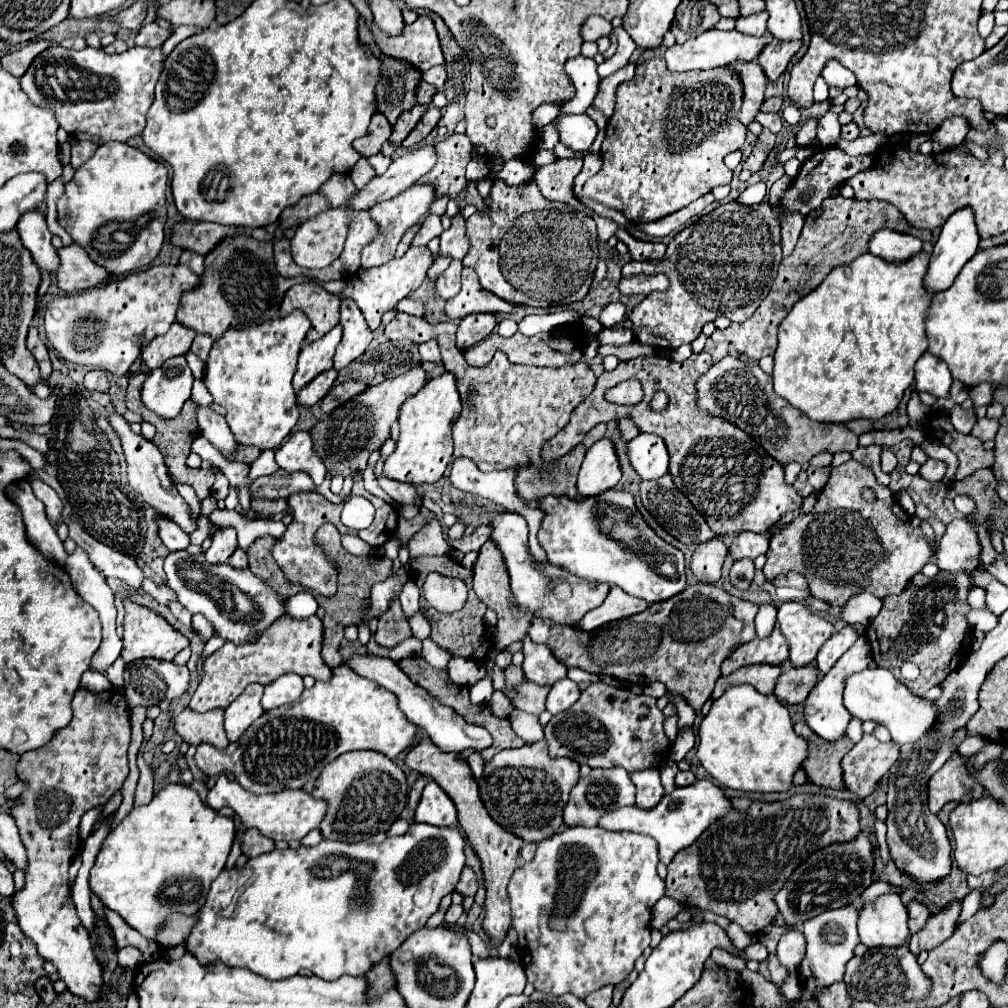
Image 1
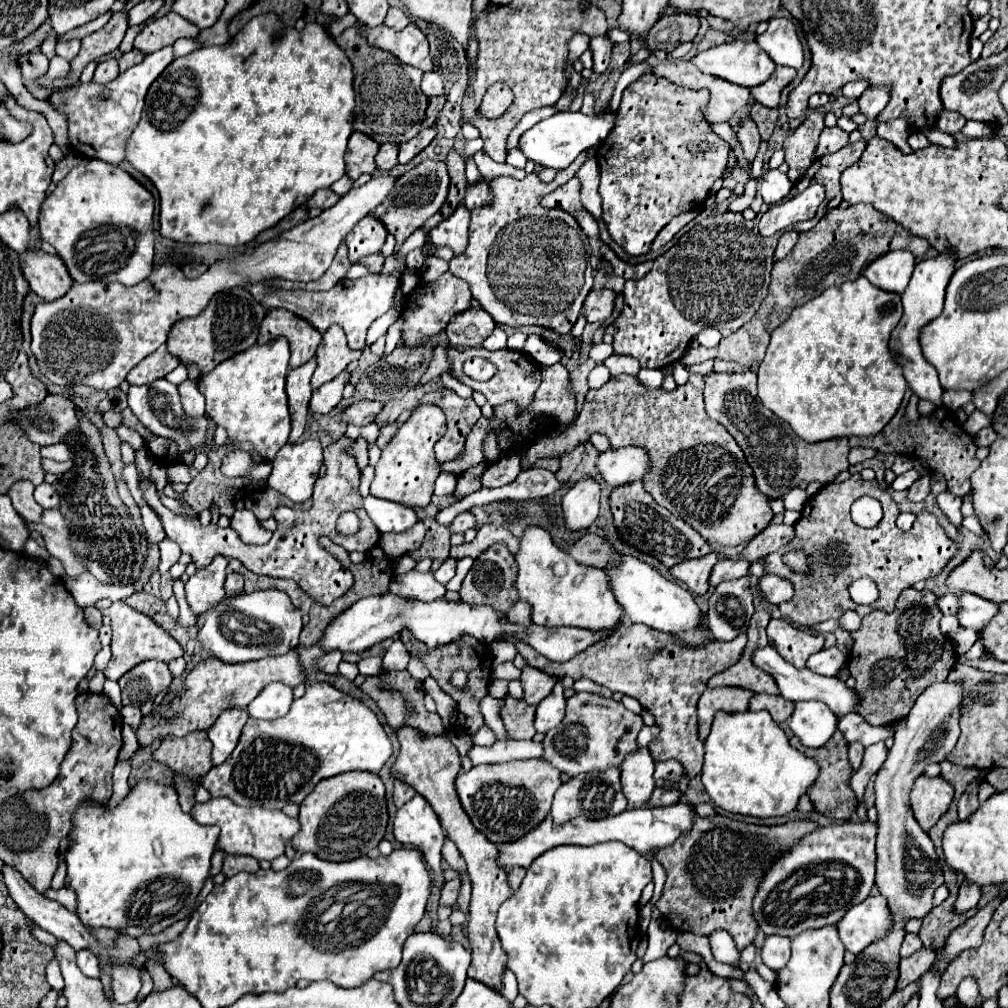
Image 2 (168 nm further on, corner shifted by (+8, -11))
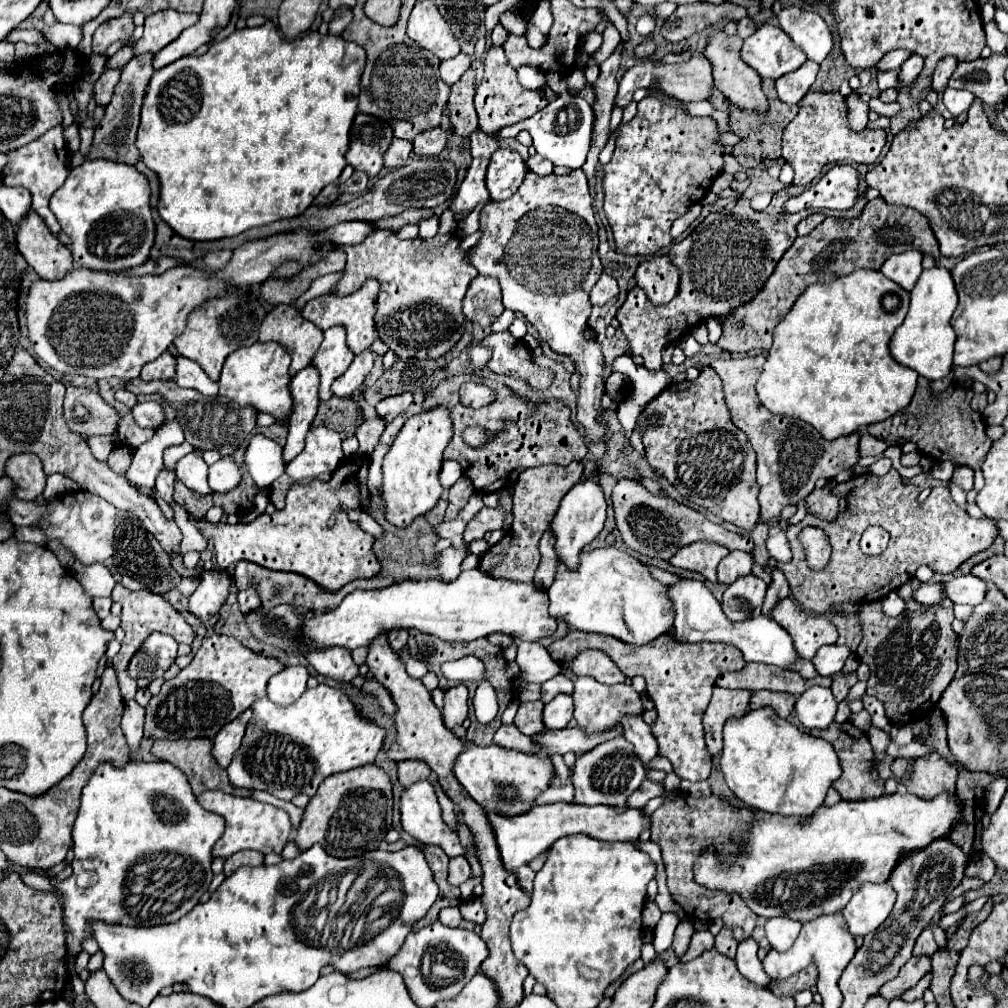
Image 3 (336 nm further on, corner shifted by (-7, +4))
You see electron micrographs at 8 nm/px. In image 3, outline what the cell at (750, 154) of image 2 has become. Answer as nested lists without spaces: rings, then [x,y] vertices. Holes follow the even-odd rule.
[[[719,30],[719,32],[713,32],[707,38],[703,56],[707,56],[707,60],[713,66],[715,86],[733,104],[737,104],[739,108],[747,108],[747,110],[753,110],[757,114],[763,114],[763,112],[767,112],[767,98],[761,92],[761,76],[749,64],[743,62],[743,58],[741,58],[741,46],[743,46],[743,40],[739,36],[727,36],[723,30]]]

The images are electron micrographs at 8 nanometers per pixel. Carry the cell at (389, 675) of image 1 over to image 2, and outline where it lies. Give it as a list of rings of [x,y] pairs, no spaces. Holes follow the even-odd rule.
[[[496,741],[492,747],[472,745],[468,757],[474,765],[482,763],[506,763],[514,759],[542,757],[542,743],[534,741]]]

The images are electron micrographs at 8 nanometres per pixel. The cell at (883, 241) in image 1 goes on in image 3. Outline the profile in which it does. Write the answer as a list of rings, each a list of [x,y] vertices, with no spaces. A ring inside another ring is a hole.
[[[909,250],[909,252],[903,252],[903,254],[895,254],[891,256],[889,260],[885,260],[881,272],[893,280],[895,284],[899,284],[901,288],[905,288],[907,292],[913,290],[915,282],[919,280],[921,276],[921,252],[917,250]]]

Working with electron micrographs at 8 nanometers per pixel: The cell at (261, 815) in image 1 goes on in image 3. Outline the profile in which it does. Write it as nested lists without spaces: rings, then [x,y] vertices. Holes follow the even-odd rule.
[[[207,790],[207,792],[199,794],[197,802],[207,812],[213,812],[213,814],[219,814],[225,818],[225,834],[213,846],[213,852],[211,852],[213,858],[229,858],[239,850],[257,850],[261,854],[269,854],[269,852],[279,854],[283,850],[283,846],[289,842],[291,820],[289,820],[289,814],[281,808],[257,802],[255,798],[231,796],[231,794],[219,792],[219,790]]]

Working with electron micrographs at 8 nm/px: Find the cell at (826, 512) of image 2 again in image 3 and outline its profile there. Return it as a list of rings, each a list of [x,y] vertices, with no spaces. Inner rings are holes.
[[[891,470],[885,476],[853,476],[849,482],[837,484],[835,492],[847,492],[847,508],[841,510],[837,522],[825,522],[807,514],[799,524],[789,526],[787,538],[793,560],[789,564],[779,564],[791,584],[793,598],[805,610],[813,610],[815,614],[827,614],[829,606],[839,602],[883,600],[889,592],[907,584],[919,566],[929,566],[933,572],[951,574],[965,560],[981,550],[987,550],[999,534],[995,520],[971,518],[961,506],[957,506],[951,500],[947,486],[935,486],[929,498],[919,502],[919,488],[913,484],[905,486],[897,470]],[[875,524],[889,532],[889,552],[885,550],[879,556],[867,556],[859,548],[859,538],[869,526]],[[805,526],[821,528],[833,548],[829,564],[821,570],[811,570],[805,560],[805,550],[799,542],[799,532]]]

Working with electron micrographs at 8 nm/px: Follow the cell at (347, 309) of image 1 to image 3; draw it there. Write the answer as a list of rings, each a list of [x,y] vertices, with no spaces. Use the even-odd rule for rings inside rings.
[[[333,326],[323,332],[323,342],[313,356],[311,364],[319,370],[319,400],[327,402],[333,392],[331,392],[331,382],[343,374],[353,360],[351,350],[345,344],[345,330],[339,326]]]

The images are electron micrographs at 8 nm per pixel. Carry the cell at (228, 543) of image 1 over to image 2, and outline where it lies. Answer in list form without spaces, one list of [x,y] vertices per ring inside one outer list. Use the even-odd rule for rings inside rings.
[[[216,557],[208,567],[198,569],[186,583],[186,599],[196,615],[214,607],[224,597],[226,579],[226,557]]]

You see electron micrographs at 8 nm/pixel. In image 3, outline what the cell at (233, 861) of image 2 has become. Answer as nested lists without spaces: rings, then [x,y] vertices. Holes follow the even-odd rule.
[[[241,850],[241,852],[237,852],[237,854],[233,854],[231,858],[225,860],[225,876],[231,876],[241,866],[261,866],[261,864],[263,864],[261,852]]]

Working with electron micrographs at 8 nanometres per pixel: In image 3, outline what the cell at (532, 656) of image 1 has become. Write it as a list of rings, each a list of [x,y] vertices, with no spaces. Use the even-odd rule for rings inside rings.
[[[557,674],[555,678],[547,680],[543,686],[541,686],[541,700],[547,704],[553,700],[553,696],[557,694],[573,694],[573,682],[563,676],[563,674]]]

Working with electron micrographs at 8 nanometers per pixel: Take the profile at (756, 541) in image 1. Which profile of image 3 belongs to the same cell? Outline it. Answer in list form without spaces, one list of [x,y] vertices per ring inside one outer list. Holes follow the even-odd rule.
[[[733,550],[729,556],[725,556],[717,566],[717,582],[721,584],[733,584],[739,576],[747,576],[753,566],[753,554]]]

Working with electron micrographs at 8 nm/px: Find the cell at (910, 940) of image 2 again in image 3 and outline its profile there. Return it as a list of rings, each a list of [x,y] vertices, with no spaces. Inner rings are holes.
[[[925,928],[921,936],[917,938],[917,944],[913,948],[913,956],[933,956],[937,952],[937,942],[933,938],[933,932]]]

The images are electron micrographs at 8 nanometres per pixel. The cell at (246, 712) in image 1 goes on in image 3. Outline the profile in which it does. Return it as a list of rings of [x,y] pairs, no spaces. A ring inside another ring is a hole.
[[[245,710],[243,714],[239,714],[233,722],[229,722],[215,738],[213,738],[213,758],[217,760],[219,766],[227,768],[231,762],[233,752],[239,748],[241,738],[245,734],[245,726],[251,718],[251,710]]]

